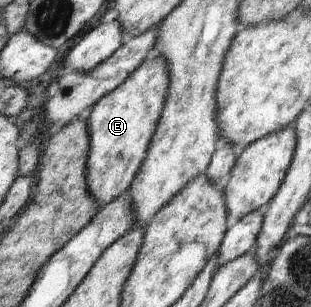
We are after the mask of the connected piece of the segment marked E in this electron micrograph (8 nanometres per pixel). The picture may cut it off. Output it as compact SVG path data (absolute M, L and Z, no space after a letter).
M154 53L111 93L103 96L93 106L87 118L87 131L89 132L89 153L85 172L85 183L89 193L99 205L104 206L114 199L126 194L135 174L147 155L151 134L154 134L165 96L168 88L168 72L166 61Z

